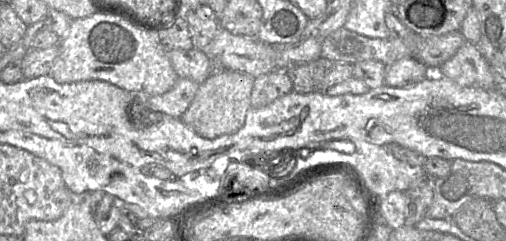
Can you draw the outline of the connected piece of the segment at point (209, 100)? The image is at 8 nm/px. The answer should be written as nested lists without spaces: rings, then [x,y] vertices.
[[[232,70],[210,75],[198,87],[191,104],[180,116],[180,120],[206,139],[236,133],[243,127],[247,112],[251,108],[250,99],[254,79],[246,73]]]

